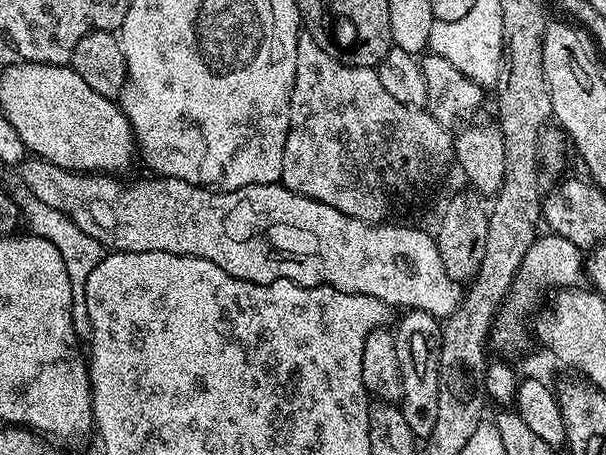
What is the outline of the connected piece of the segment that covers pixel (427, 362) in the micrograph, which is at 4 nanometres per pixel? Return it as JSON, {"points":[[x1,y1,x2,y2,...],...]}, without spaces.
{"points":[[411,309,403,312,398,321,398,329,393,330,396,339,396,359,400,359,400,379,402,380,402,399,400,408,404,415,404,423,412,427,415,438,424,439,432,435,432,426,436,424,436,410,440,396,440,379,438,378,438,356,442,350,442,326,439,318,428,311]]}

